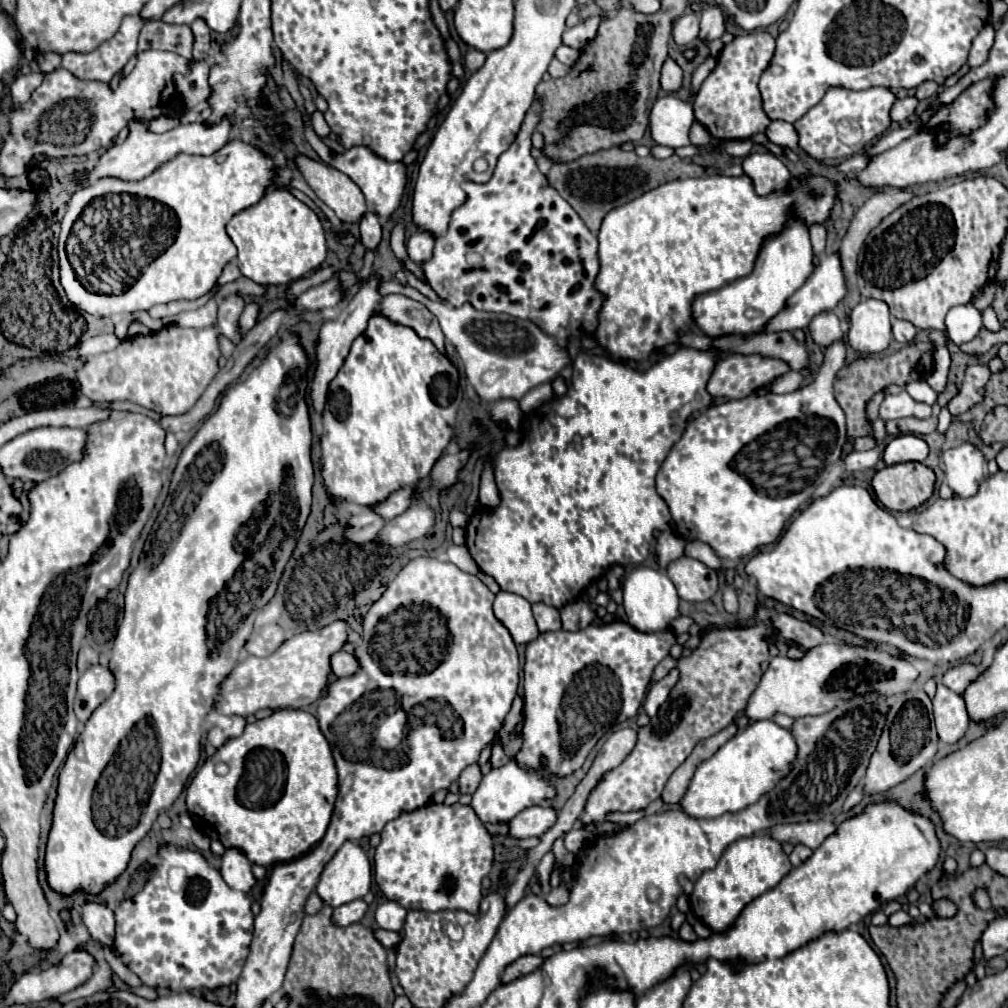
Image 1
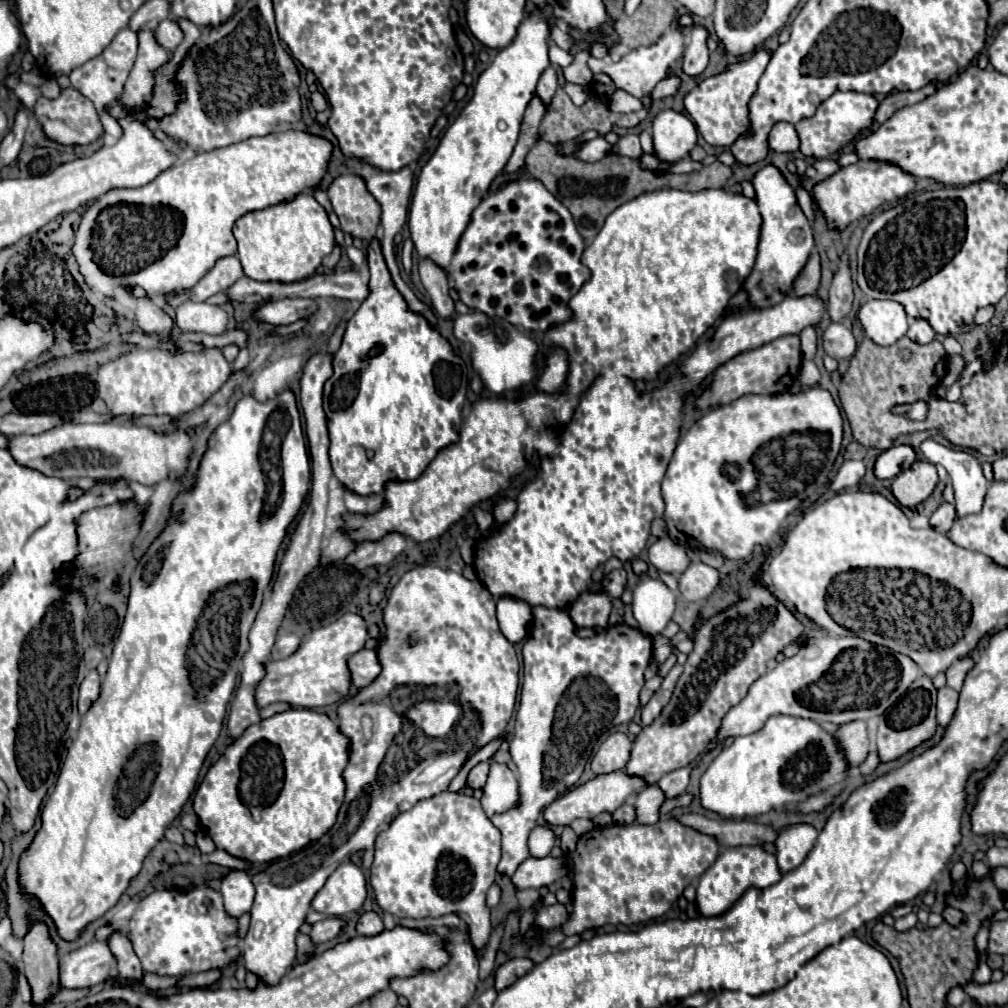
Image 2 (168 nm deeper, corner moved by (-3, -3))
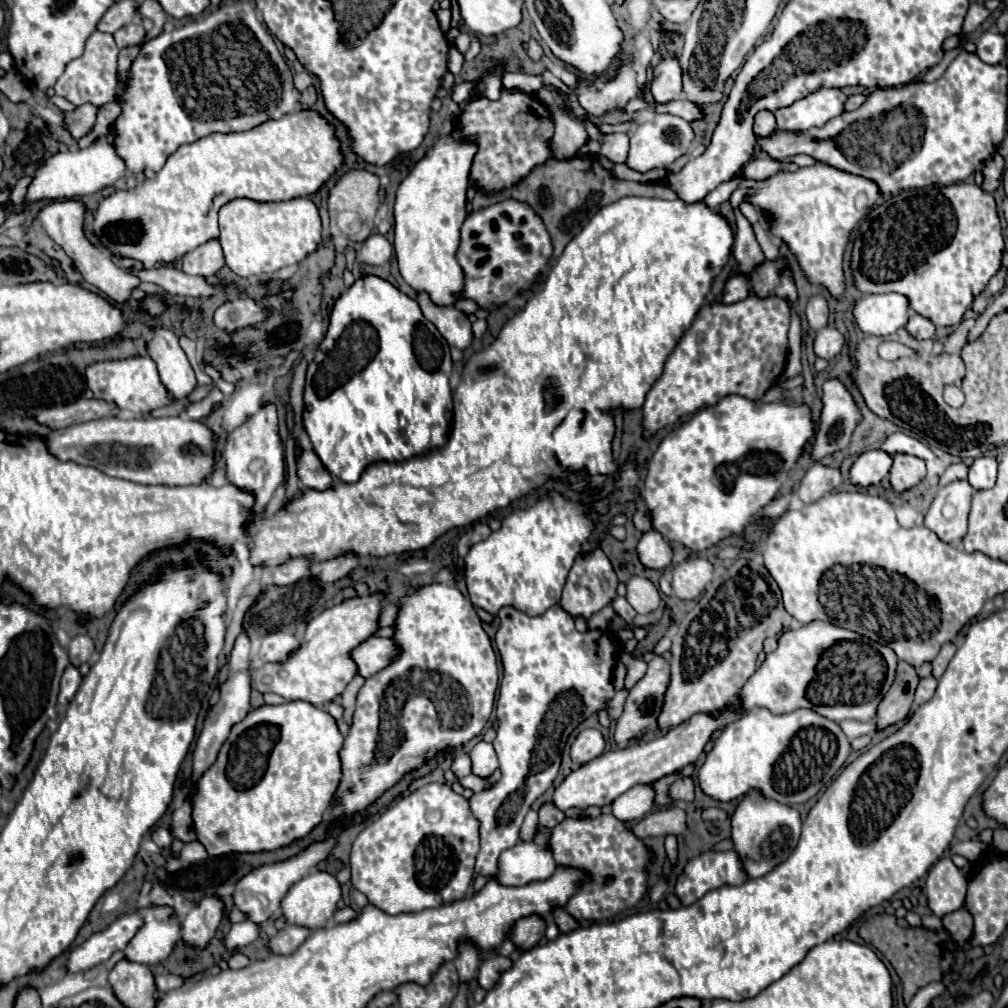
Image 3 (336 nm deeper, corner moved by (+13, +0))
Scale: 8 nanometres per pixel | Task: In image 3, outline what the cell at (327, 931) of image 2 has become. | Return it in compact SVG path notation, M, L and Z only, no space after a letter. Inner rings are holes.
M284 926L274 938L268 940L268 948L274 954L292 954L308 936L308 928L302 926Z

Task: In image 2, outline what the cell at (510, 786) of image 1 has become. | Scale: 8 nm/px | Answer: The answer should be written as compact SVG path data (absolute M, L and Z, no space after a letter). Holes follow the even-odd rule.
M490 763L490 775L488 781L482 789L482 809L488 817L496 813L504 813L520 801L520 791L518 791L518 779L514 773L500 763Z

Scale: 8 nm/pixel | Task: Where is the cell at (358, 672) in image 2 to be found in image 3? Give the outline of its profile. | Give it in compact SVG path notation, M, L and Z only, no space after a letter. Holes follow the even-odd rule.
M372 636L352 652L352 658L358 664L360 674L370 678L396 660L396 644L392 644L392 638Z

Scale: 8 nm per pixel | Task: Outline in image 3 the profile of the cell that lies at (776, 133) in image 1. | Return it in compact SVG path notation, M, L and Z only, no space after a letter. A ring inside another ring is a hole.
M768 110L758 112L756 118L754 118L754 134L756 136L770 136L774 130L776 130L774 114L768 112Z

